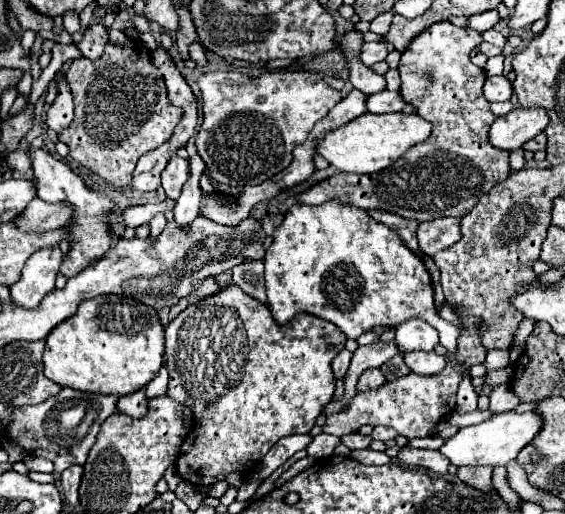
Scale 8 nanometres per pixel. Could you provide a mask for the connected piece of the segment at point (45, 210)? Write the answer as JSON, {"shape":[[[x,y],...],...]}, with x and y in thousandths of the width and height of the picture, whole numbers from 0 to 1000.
{"shape":[[[60,383],[46,411],[32,422],[32,442],[39,449],[88,449],[103,442],[117,442],[124,426],[131,422],[131,407],[117,395],[81,395],[67,383]]]}

